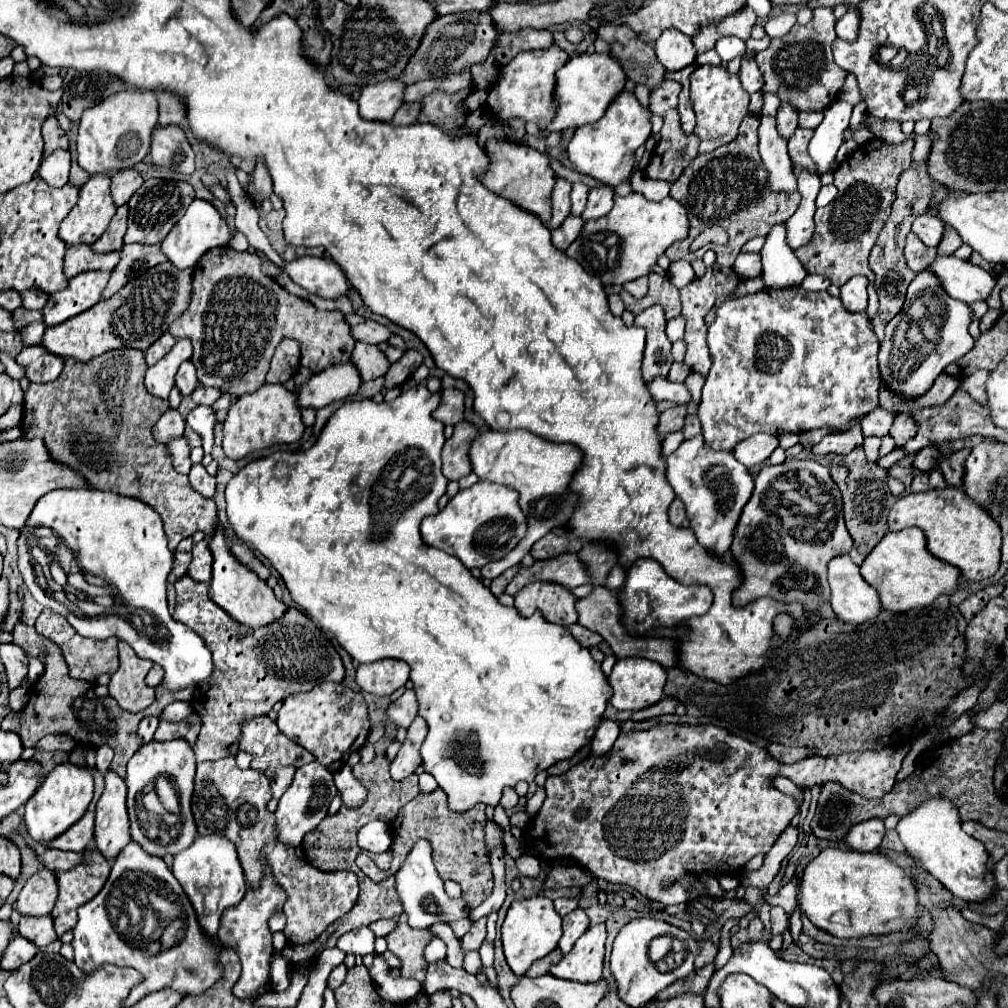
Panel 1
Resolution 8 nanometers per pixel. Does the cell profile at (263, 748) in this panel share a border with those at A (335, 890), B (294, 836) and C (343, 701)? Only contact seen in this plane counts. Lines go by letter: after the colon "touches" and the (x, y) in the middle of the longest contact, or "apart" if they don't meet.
A: touches (256, 769)
B: touches (305, 764)
C: touches (293, 741)

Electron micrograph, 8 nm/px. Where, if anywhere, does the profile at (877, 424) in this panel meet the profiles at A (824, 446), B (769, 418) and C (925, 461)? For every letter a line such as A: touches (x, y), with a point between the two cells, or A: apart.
A: touches (862, 431)
B: touches (871, 411)
C: apart

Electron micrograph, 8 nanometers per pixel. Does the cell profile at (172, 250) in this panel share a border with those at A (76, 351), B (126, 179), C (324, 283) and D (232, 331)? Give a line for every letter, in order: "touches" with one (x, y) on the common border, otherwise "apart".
A: touches (177, 267)
B: apart
C: apart
D: touches (207, 251)

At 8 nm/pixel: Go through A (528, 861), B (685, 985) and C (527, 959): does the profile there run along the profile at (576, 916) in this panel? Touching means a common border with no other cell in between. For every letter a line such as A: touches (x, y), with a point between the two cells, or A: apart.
A: apart
B: apart
C: touches (562, 933)

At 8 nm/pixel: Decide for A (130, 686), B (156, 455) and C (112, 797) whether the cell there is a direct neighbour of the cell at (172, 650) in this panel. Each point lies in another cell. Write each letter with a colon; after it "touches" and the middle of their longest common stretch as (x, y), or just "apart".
A: touches (135, 651)
B: touches (145, 504)
C: apart

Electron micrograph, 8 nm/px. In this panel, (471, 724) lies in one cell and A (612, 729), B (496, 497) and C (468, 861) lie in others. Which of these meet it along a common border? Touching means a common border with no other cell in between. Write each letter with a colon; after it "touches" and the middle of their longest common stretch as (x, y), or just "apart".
A: touches (597, 729)
B: touches (437, 547)
C: touches (452, 810)

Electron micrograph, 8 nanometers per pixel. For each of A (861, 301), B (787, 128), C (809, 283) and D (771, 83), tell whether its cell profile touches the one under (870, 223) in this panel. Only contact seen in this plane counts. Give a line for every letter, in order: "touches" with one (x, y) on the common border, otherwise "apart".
A: touches (866, 287)
B: apart
C: touches (821, 275)
D: apart

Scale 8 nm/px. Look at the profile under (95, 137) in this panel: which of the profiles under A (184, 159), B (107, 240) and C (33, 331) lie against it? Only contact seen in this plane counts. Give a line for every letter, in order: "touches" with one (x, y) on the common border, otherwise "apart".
A: touches (151, 140)
B: apart
C: apart

